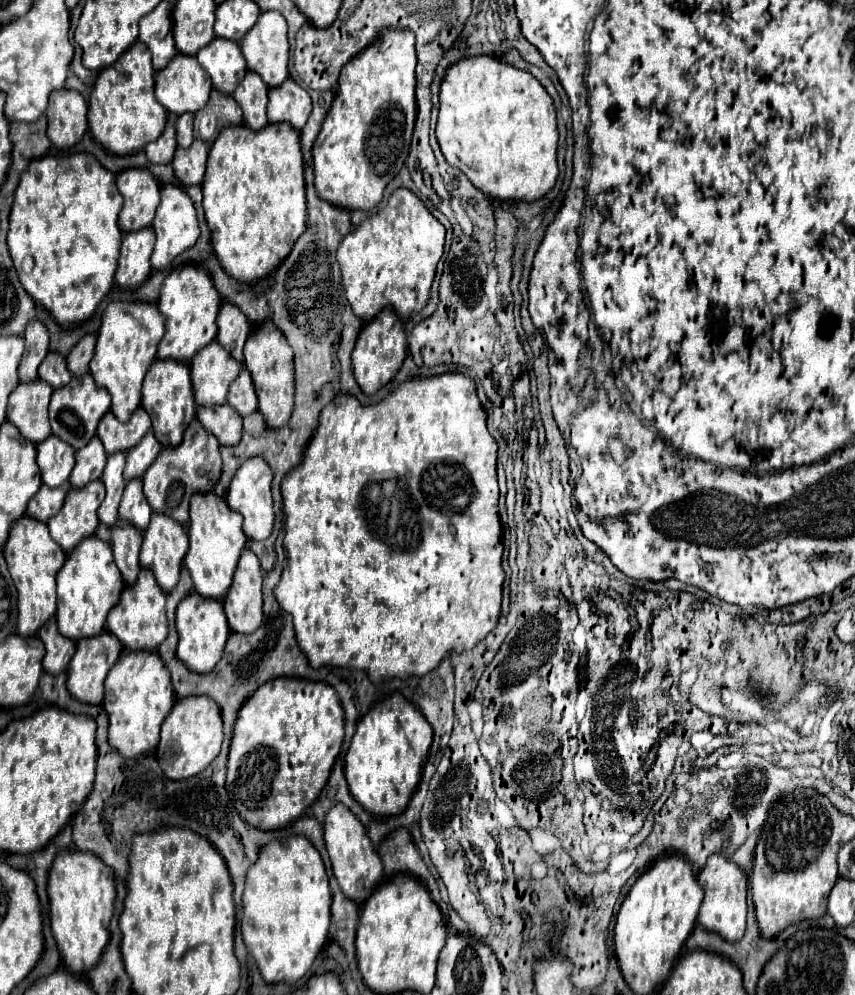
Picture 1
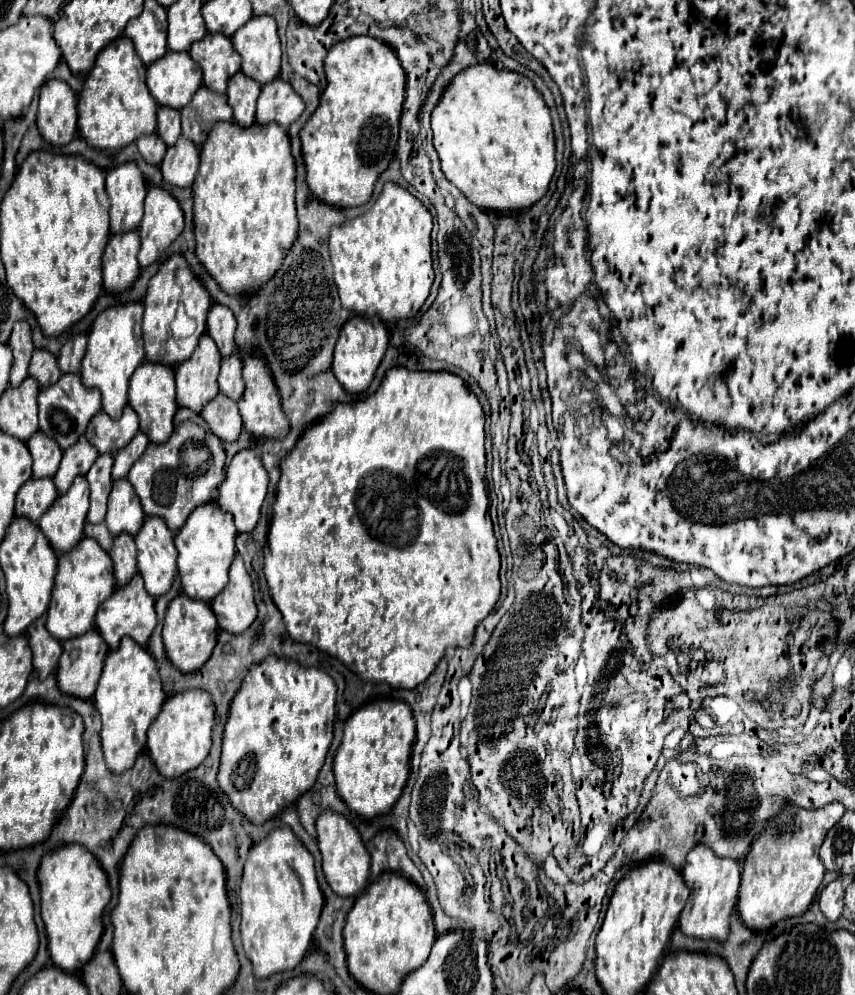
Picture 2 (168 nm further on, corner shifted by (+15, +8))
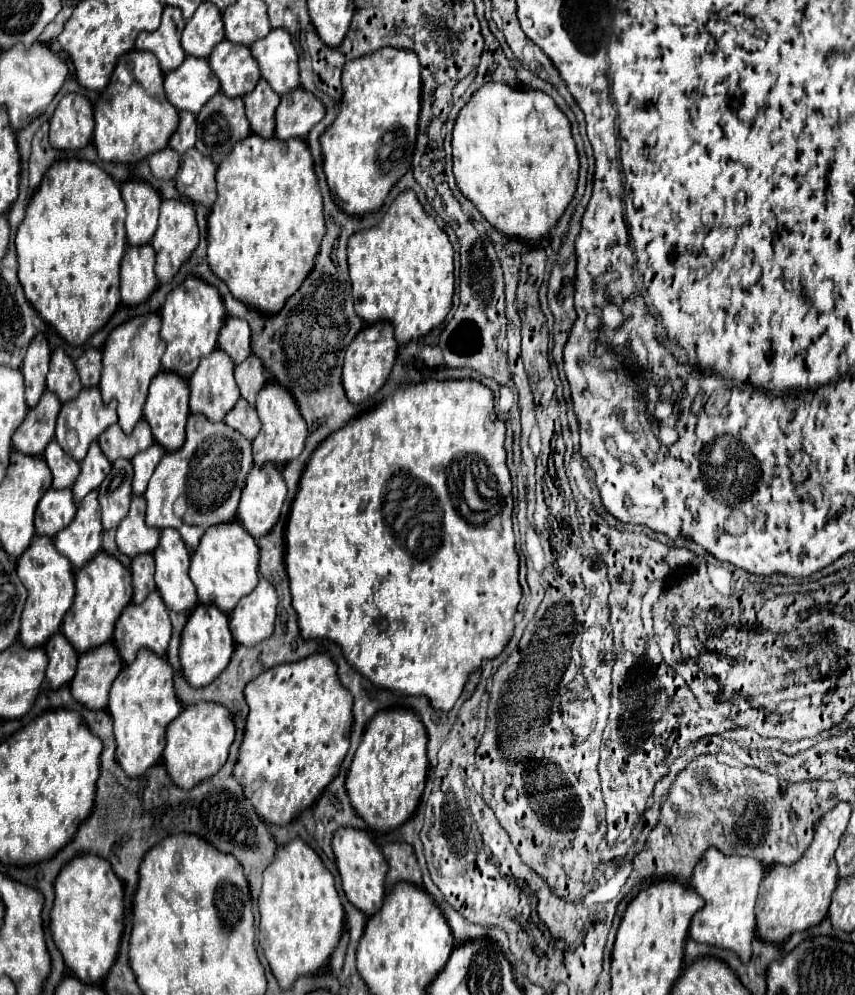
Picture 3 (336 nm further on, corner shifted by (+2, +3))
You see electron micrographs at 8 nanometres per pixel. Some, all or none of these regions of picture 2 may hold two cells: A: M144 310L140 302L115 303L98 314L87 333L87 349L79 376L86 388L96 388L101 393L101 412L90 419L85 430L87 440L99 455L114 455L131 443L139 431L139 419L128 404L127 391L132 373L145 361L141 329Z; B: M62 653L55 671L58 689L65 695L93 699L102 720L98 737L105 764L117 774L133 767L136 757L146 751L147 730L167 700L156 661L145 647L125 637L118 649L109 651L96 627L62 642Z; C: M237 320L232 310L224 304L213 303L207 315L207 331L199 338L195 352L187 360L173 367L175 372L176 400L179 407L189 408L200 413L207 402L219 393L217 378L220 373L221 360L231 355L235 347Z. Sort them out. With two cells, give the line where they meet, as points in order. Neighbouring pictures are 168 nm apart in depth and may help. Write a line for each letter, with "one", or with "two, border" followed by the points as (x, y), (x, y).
A: two, border (128, 404), (117, 419), (113, 419), (105, 411), (101, 411)
B: two, border (109, 651), (103, 661), (102, 670), (92, 695), (93, 698)
C: two, border (205, 332), (211, 337), (223, 357)

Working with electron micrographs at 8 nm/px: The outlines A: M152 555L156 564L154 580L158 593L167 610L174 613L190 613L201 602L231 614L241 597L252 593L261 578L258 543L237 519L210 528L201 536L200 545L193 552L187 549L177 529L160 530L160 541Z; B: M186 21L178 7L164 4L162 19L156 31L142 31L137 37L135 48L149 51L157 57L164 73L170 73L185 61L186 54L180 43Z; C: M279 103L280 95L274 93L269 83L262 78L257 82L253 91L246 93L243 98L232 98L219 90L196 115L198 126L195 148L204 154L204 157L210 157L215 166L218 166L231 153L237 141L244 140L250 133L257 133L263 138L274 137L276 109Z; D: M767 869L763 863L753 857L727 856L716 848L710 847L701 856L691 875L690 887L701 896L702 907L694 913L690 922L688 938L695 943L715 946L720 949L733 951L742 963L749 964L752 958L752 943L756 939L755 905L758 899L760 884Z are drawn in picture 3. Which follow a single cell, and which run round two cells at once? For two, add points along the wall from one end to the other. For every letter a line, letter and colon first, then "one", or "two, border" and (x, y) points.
A: two, border (190, 552), (188, 574), (198, 601)
B: one
C: two, border (242, 98), (245, 115), (251, 132)
D: one

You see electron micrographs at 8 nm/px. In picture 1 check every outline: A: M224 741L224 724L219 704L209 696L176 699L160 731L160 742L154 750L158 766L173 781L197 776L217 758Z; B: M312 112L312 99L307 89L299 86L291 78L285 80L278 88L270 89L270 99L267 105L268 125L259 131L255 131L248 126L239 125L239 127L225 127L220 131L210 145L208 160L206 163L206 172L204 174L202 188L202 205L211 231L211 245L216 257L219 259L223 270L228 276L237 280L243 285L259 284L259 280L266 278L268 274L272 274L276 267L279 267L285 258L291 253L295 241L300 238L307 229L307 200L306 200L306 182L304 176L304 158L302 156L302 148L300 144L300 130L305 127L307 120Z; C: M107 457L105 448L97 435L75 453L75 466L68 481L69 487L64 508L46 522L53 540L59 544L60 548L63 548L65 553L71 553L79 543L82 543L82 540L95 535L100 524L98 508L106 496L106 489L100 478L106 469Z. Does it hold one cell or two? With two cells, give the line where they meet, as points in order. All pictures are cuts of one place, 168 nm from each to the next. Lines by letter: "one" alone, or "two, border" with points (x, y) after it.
A: one
B: two, border (268, 123), (285, 122), (299, 131)
C: two, border (99, 480), (93, 479), (80, 488), (69, 487)

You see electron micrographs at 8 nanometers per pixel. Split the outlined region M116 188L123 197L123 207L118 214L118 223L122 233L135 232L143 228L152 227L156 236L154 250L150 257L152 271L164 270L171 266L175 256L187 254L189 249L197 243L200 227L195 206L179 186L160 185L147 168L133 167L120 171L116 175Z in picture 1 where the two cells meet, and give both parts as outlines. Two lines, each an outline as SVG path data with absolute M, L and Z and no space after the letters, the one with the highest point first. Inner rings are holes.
M133 167L120 171L116 175L116 188L123 197L123 207L118 214L118 223L122 233L135 232L152 227L156 209L160 201L160 182L147 168Z
M162 185L160 187L160 201L156 209L155 219L152 220L152 231L155 233L156 242L154 250L150 257L152 271L164 270L171 266L171 260L175 256L187 254L189 249L197 243L200 236L200 227L196 215L195 206L179 186Z

